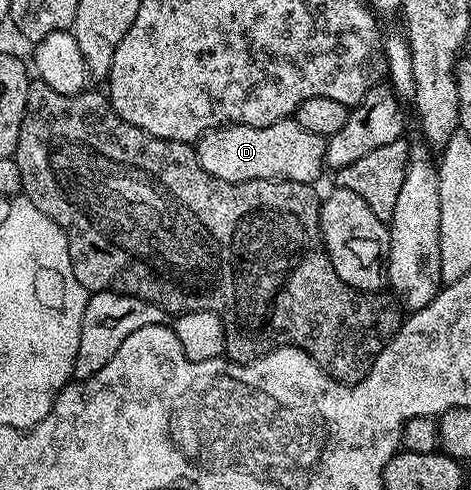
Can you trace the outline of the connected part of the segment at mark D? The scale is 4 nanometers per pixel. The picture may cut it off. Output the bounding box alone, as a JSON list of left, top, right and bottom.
[196,118,327,184]

